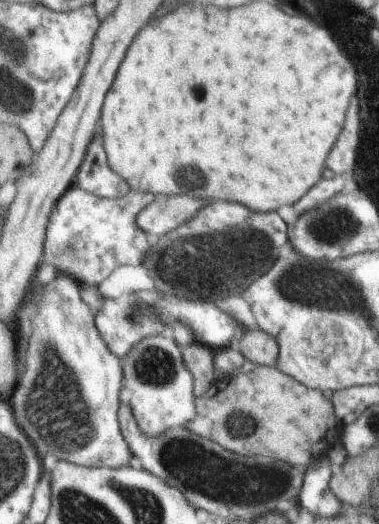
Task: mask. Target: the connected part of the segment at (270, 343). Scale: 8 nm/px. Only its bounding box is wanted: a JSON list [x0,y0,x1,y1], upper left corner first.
[236,327,279,366]

